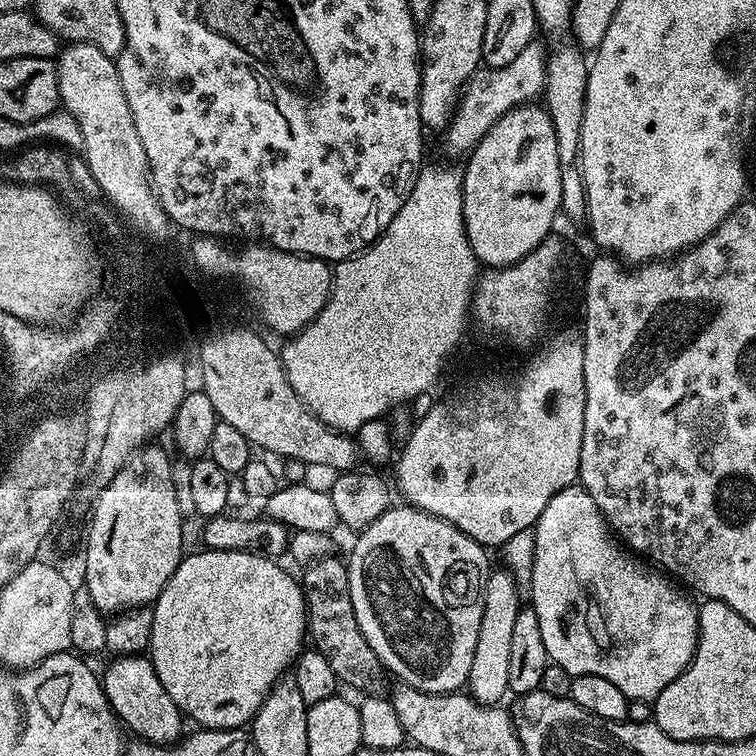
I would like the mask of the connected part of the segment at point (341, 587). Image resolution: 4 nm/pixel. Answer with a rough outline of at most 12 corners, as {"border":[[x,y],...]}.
{"border":[[348,566],[303,569],[307,631],[337,681],[385,690],[354,618]]}

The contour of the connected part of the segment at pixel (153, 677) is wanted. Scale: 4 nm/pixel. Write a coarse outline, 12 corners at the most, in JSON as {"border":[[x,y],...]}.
{"border":[[151,659],[102,672],[108,705],[141,741],[175,745],[185,721]]}

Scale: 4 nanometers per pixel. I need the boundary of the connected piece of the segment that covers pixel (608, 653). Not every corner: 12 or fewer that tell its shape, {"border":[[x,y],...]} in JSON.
{"border":[[583,486],[537,518],[549,661],[655,702],[700,613]]}

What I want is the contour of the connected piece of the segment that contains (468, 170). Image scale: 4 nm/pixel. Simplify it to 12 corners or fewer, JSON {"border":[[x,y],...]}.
{"border":[[547,107],[510,110],[462,168],[477,261],[510,268],[562,212]]}

